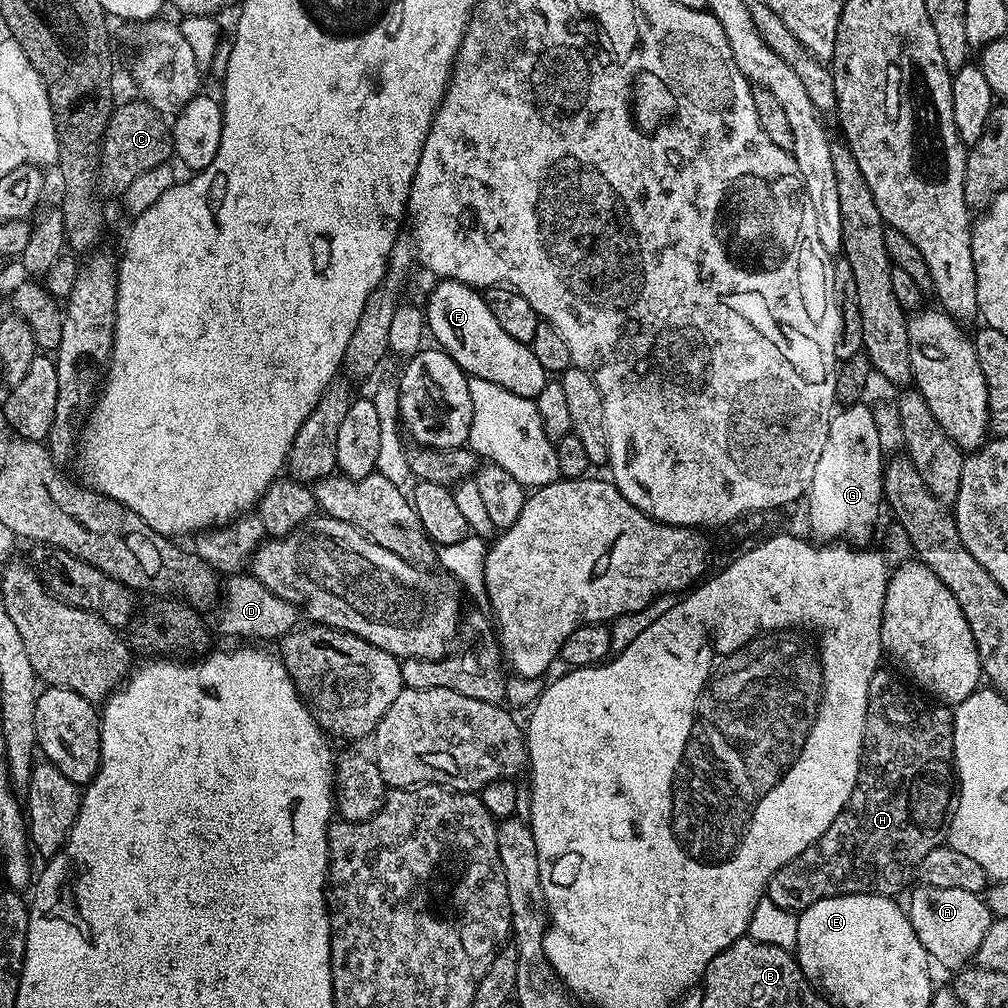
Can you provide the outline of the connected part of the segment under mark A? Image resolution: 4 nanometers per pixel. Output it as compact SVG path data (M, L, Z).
M916 886L911 889L911 892L912 901L906 904L906 911L908 921L914 926L914 934L918 934L918 942L922 942L922 946L935 963L937 960L944 968L963 969L975 957L978 946L982 946L982 938L986 938L986 930L990 930L994 919L985 897L970 890L958 890L957 888Z

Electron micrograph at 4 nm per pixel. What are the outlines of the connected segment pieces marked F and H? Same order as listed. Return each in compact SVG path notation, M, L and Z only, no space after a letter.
M441 279L440 284L428 296L426 303L426 328L444 352L469 377L477 376L486 382L494 382L510 394L536 397L542 390L542 386L549 383L549 373L534 358L531 347L518 338L510 338L506 330L495 320L494 314L490 314L490 306L486 306L483 295L477 289L471 288L457 280Z
M877 670L874 678L870 678L872 693L868 697L864 755L860 758L856 789L850 794L838 818L830 822L826 834L806 846L806 850L802 850L798 858L786 862L782 870L772 875L766 896L774 902L774 906L782 906L799 914L822 898L867 892L871 896L899 897L899 892L913 883L916 868L922 858L926 858L930 850L945 843L946 825L954 804L953 709L940 702L927 704L926 701L911 696L904 688L888 692L895 686L896 680L884 671Z

